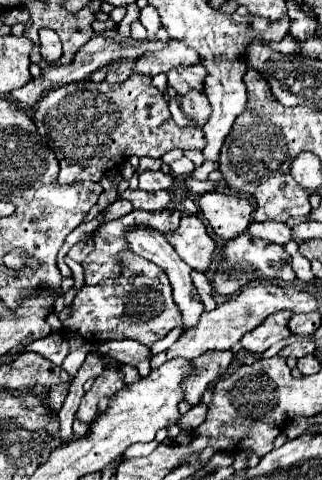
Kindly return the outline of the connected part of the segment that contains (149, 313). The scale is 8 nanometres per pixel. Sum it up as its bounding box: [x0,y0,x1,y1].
[62,251,182,347]

